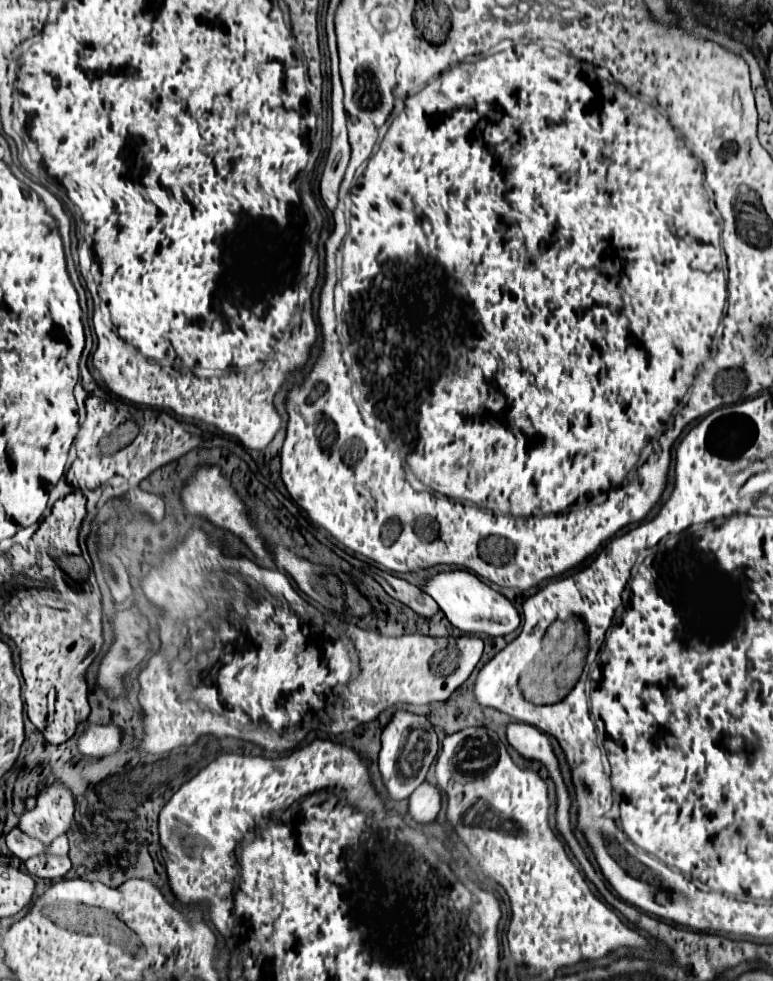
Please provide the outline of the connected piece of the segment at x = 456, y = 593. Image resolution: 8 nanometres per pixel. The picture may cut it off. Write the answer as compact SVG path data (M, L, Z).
M464 569L440 571L424 581L422 591L428 593L438 603L438 607L444 611L444 615L454 627L458 627L468 635L502 637L516 631L520 625L520 617L514 605L470 571L464 571Z

